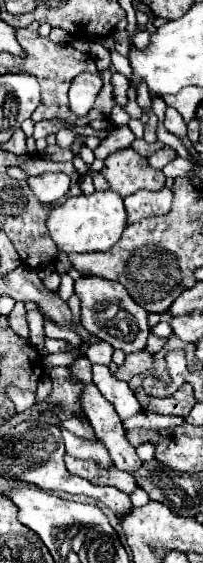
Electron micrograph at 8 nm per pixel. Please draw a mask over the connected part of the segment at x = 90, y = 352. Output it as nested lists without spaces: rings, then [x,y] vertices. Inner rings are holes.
[[[99,340],[99,342],[91,344],[89,348],[85,348],[85,354],[87,354],[87,358],[89,358],[93,364],[105,364],[105,366],[109,366],[109,364],[111,364],[113,348],[111,348],[107,342]]]

